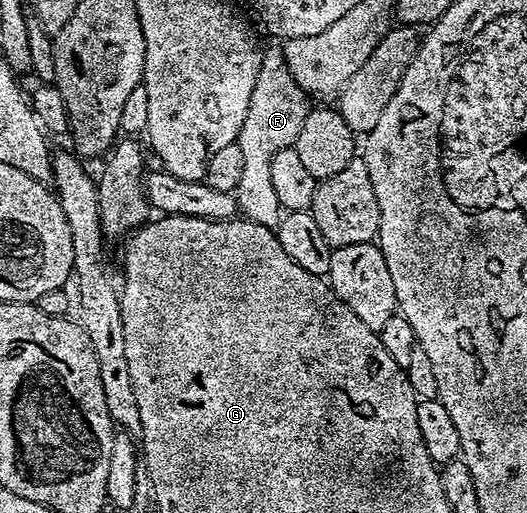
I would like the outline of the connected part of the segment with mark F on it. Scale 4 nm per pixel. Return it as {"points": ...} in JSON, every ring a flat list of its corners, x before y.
{"points":[[274,46,263,50,260,73,256,73,256,85,248,105,248,117,244,117,244,125,240,125,238,144,244,156,244,174,240,176,236,192,241,218,271,229,277,228,284,214,276,197,276,188,272,185,272,157,276,157,280,149,294,146,296,137,300,137,304,117,312,109,304,89,296,85,296,77,292,77,288,61,284,61,281,46]]}

